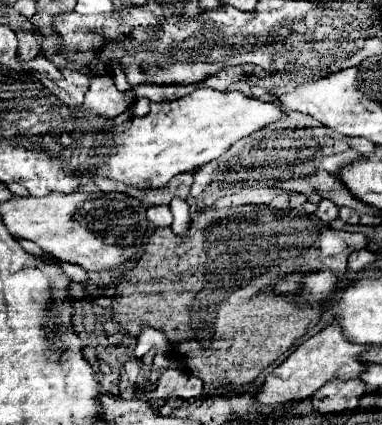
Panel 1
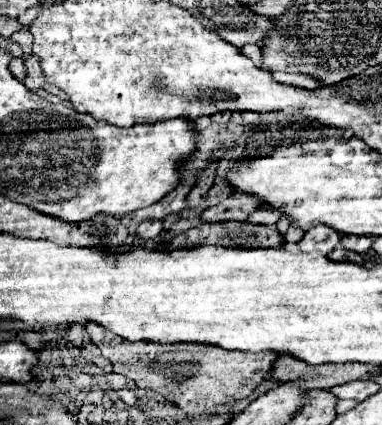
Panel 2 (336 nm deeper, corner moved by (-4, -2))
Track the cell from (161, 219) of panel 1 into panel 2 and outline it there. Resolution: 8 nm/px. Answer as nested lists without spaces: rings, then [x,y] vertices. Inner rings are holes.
[[[143,221],[143,223],[137,227],[135,235],[137,235],[139,239],[143,239],[143,241],[149,241],[149,239],[157,239],[161,231],[163,231],[161,221]]]

